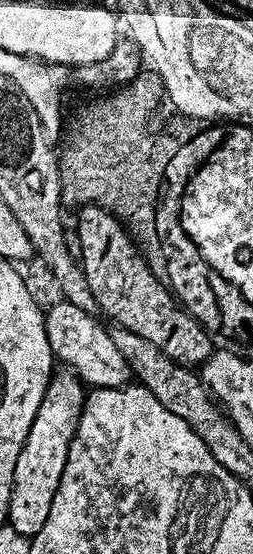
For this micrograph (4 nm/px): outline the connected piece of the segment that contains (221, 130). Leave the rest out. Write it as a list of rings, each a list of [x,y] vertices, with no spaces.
[[[141,71],[134,81],[108,93],[111,93],[108,97],[99,97],[96,101],[81,106],[72,117],[70,114],[66,118],[65,132],[61,137],[63,150],[60,148],[57,153],[63,205],[67,207],[69,205],[75,205],[74,207],[96,205],[112,213],[119,220],[120,225],[131,234],[135,244],[139,247],[140,253],[143,254],[143,258],[147,260],[147,266],[153,271],[153,275],[157,275],[160,281],[166,283],[172,294],[181,299],[182,304],[188,310],[194,311],[195,320],[200,322],[208,333],[212,333],[223,323],[223,307],[207,305],[204,309],[195,310],[202,303],[203,296],[207,293],[207,285],[203,281],[191,281],[191,277],[187,273],[171,273],[171,257],[167,254],[167,245],[163,242],[162,235],[159,234],[159,225],[155,220],[159,217],[159,192],[163,189],[163,176],[166,175],[171,160],[174,157],[181,156],[186,145],[191,145],[194,141],[203,145],[207,141],[209,149],[206,150],[205,156],[211,160],[211,163],[201,164],[204,167],[211,167],[213,159],[217,159],[219,155],[227,157],[229,153],[233,153],[231,145],[237,139],[237,137],[233,137],[235,131],[237,131],[237,123],[204,124],[199,119],[187,119],[182,122],[184,125],[177,126],[172,133],[159,133],[156,137],[150,137],[147,134],[147,117],[154,115],[155,108],[159,104],[164,104],[163,80],[151,75],[146,77],[146,72]]]

